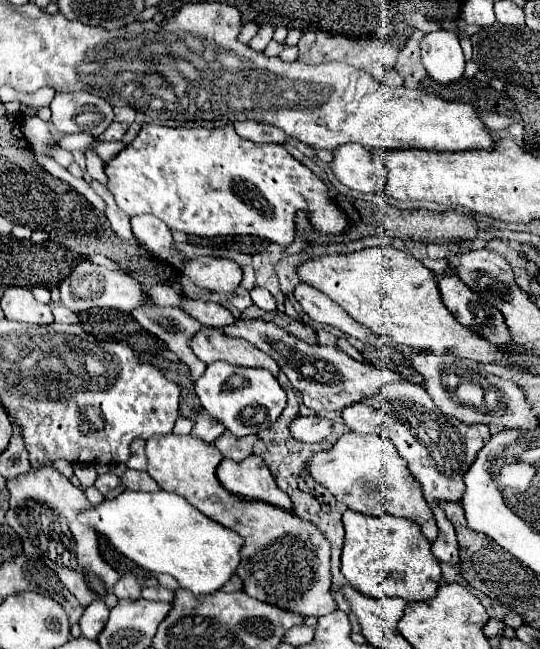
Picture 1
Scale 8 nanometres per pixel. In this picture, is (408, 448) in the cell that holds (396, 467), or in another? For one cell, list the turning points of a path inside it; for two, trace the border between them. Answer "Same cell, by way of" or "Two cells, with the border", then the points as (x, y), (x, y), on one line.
Two cells, with the border (354, 432), (363, 435), (378, 435), (392, 442), (398, 454), (406, 459), (413, 477), (420, 481), (424, 498), (432, 509)

